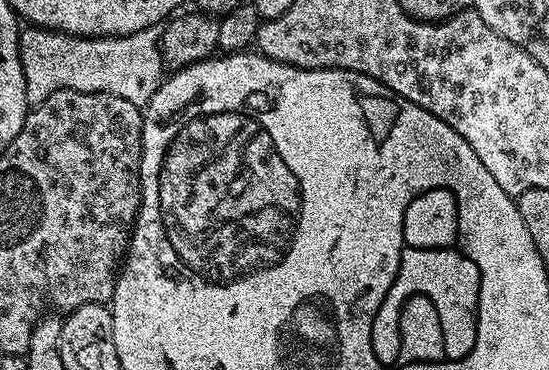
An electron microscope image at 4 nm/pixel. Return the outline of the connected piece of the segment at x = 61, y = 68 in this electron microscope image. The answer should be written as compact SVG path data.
M24 26L19 33L19 56L25 73L28 104L45 101L58 91L113 93L125 97L140 109L146 108L165 78L163 50L159 48L159 27L141 29L132 35L66 35L48 27Z

